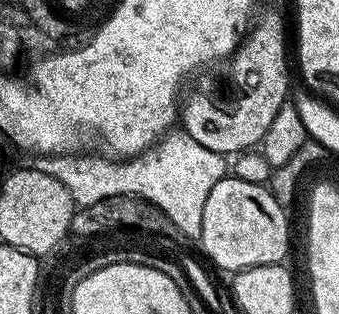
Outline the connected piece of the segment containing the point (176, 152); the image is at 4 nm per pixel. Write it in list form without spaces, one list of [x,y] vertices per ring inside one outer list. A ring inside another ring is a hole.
[[[173,129],[165,134],[158,142],[155,142],[145,152],[127,161],[113,159],[104,155],[92,155],[93,153],[73,154],[33,154],[23,158],[23,166],[28,169],[42,171],[51,175],[62,183],[73,199],[75,206],[86,208],[94,206],[104,199],[114,197],[139,197],[151,205],[156,206],[173,223],[175,229],[185,238],[194,241],[201,240],[203,229],[204,203],[207,202],[208,194],[212,187],[227,174],[227,161],[223,154],[209,151],[192,139],[183,129]]]

